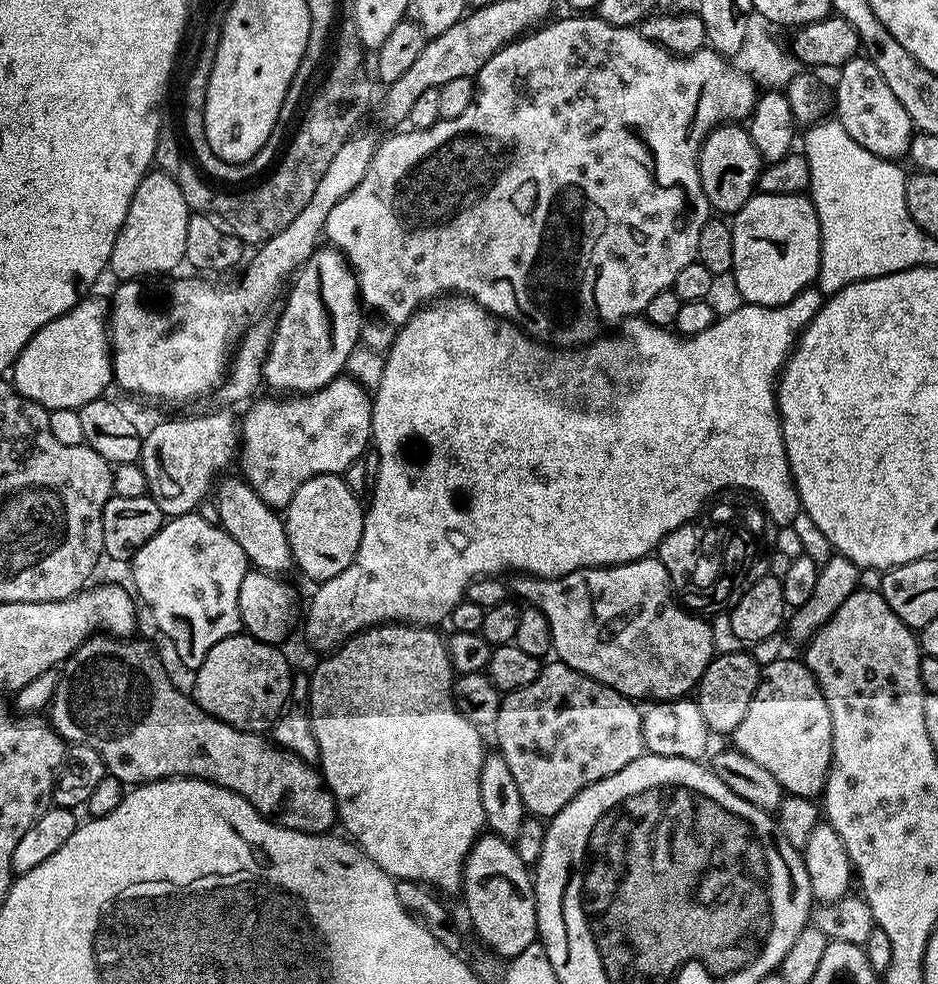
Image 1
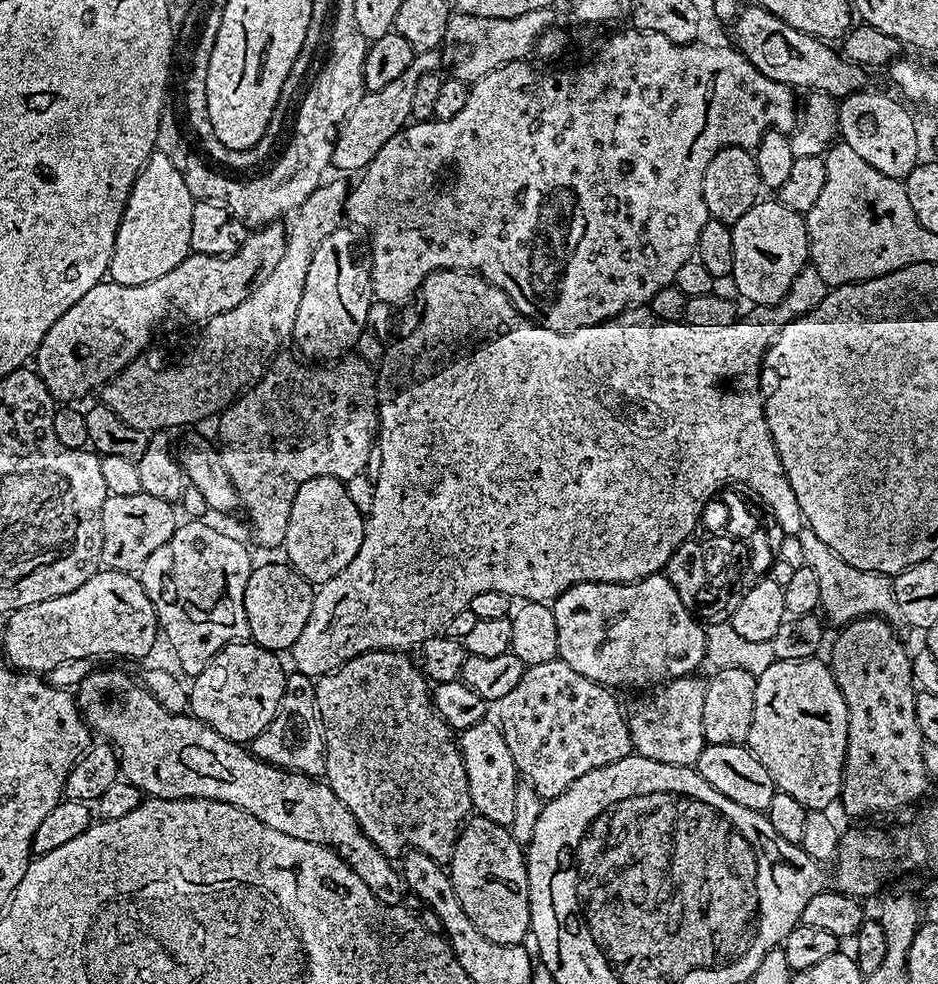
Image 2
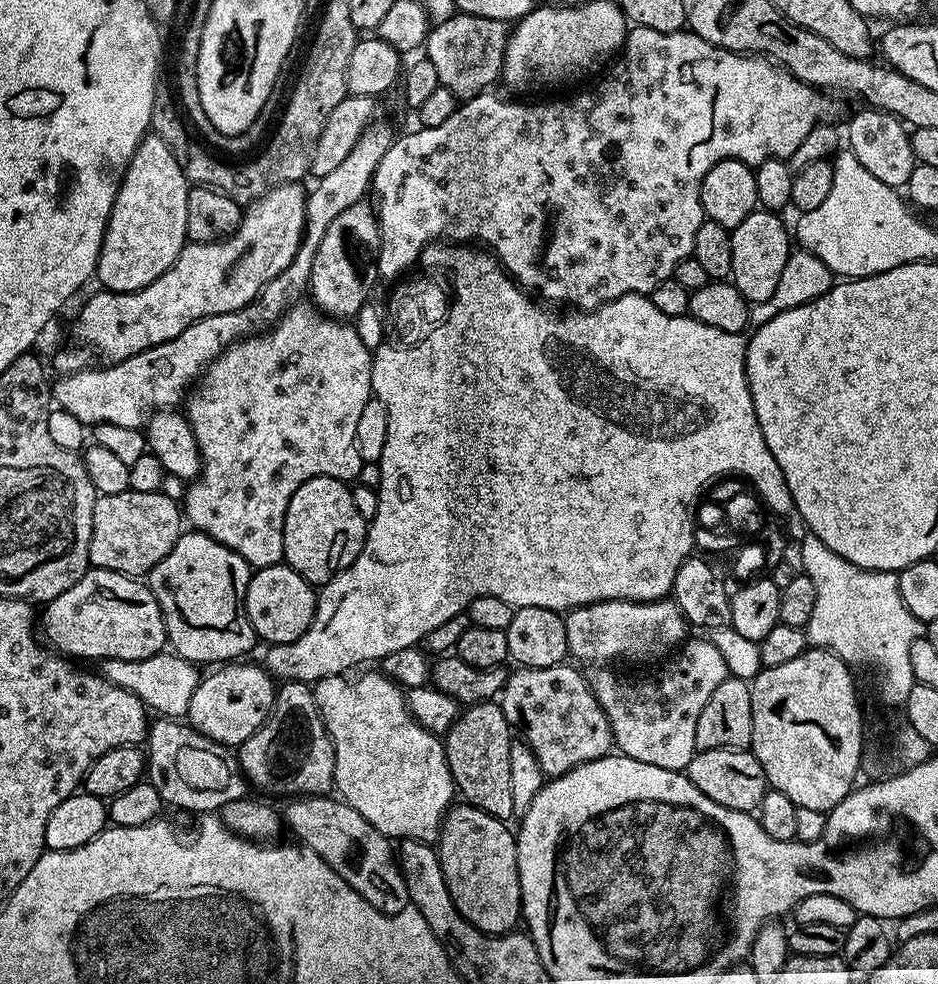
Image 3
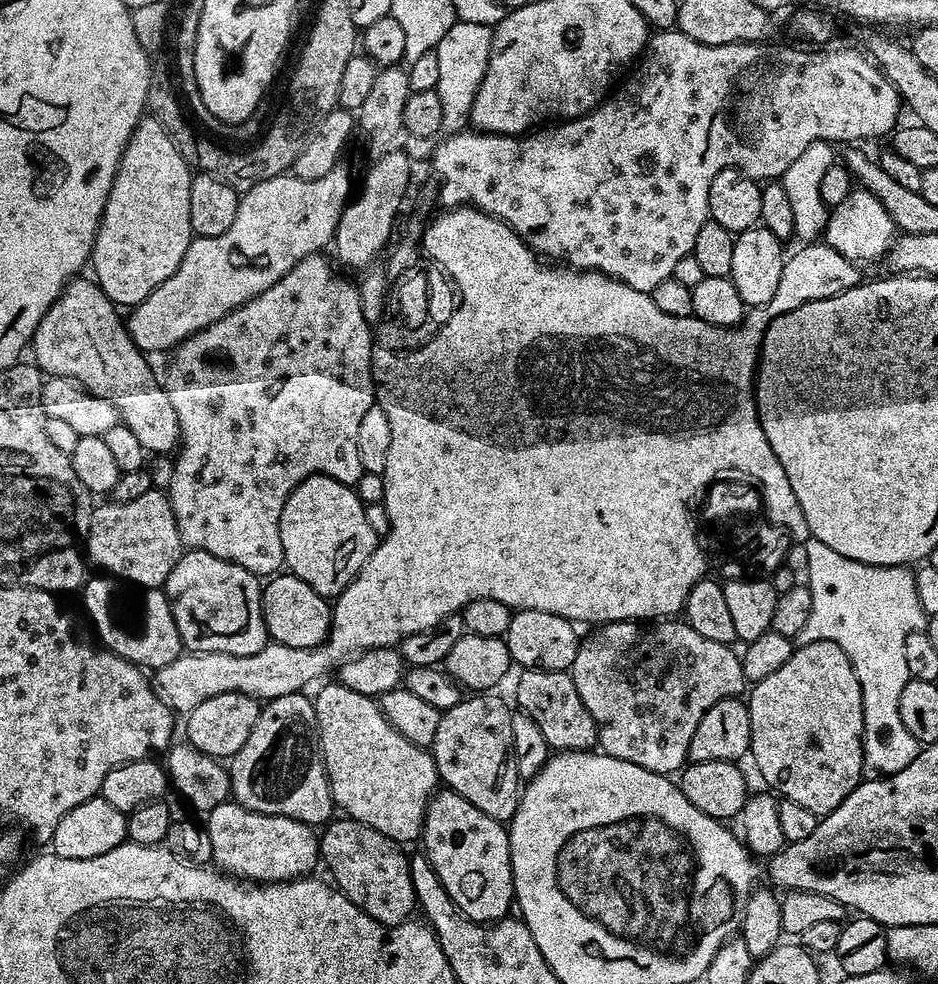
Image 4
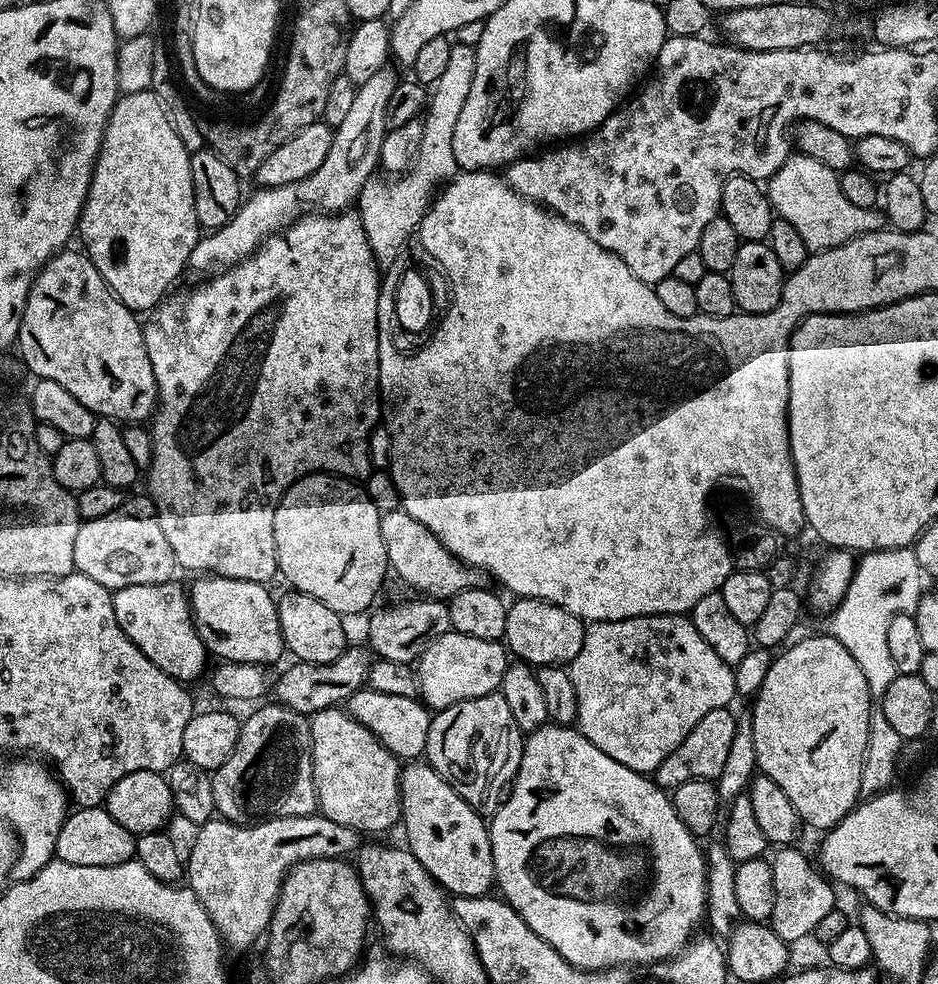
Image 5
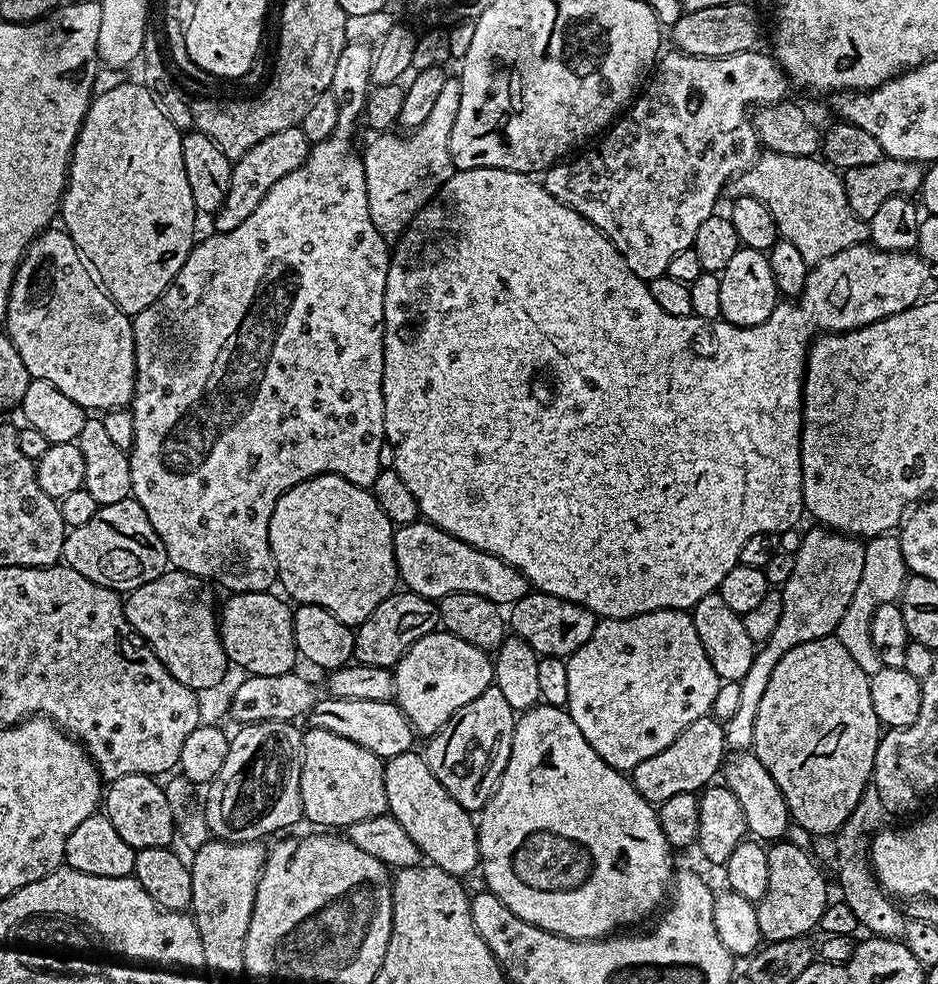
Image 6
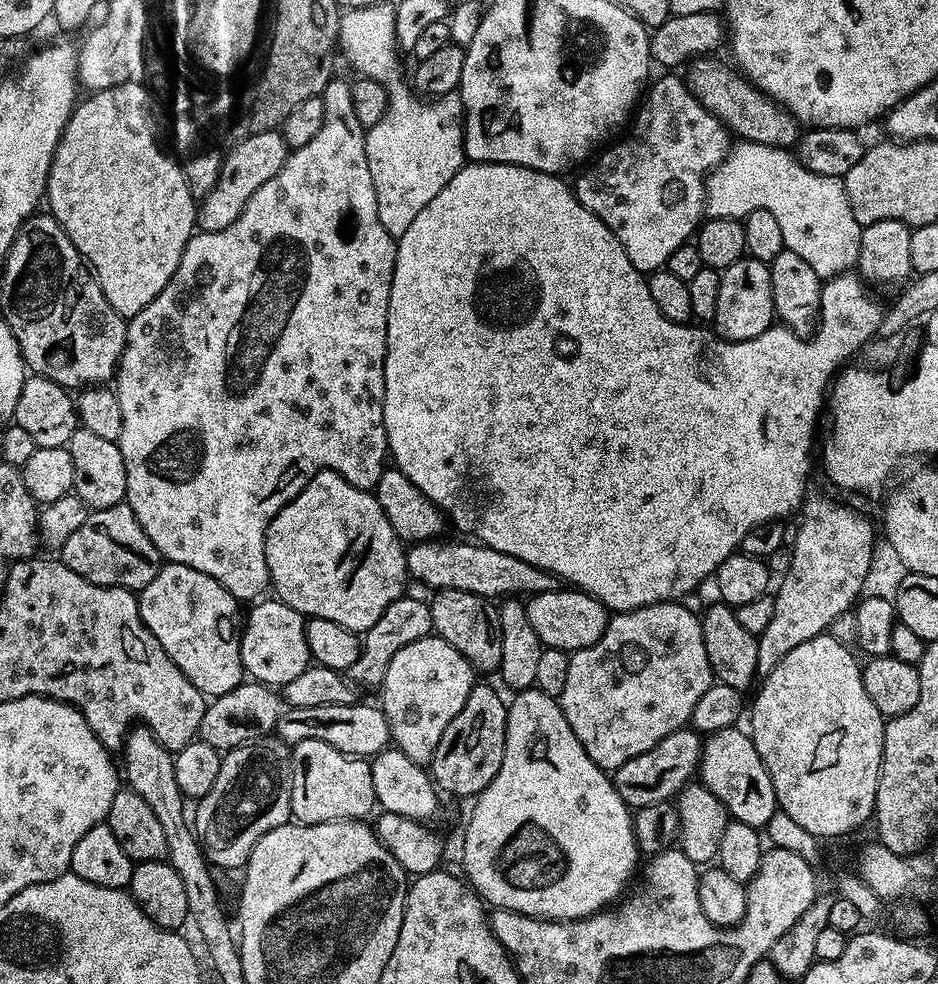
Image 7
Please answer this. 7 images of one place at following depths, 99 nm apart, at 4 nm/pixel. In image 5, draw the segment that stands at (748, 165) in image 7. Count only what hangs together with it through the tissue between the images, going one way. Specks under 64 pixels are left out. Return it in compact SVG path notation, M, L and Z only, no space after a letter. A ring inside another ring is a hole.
M789 155L787 162L767 181L766 191L768 200L772 204L773 213L779 219L790 222L790 225L798 230L799 237L812 252L825 252L827 248L845 244L847 240L852 240L855 236L881 231L886 224L883 211L877 210L875 207L854 206L854 202L850 202L850 198L846 198L846 194L842 194L838 173L830 170L830 166L822 166L822 162L809 156Z

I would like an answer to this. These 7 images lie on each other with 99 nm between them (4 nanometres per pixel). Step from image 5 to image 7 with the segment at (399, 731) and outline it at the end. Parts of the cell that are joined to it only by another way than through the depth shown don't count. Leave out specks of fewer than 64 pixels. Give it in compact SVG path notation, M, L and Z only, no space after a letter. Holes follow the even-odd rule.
M375 703L347 704L346 706L302 706L281 711L274 729L275 735L291 746L307 740L321 740L334 750L342 750L347 756L371 758L389 747L392 731L384 717L383 708ZM373 704L373 705L372 705Z

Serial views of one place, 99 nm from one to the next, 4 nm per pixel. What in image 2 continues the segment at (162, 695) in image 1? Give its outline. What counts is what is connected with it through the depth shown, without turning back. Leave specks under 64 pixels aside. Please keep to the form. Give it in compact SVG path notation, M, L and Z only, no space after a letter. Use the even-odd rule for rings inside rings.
M120 670L91 671L78 686L77 707L89 729L104 736L120 757L123 779L129 780L148 798L158 800L185 800L186 798L206 798L226 802L249 812L258 822L290 834L290 838L302 838L302 842L314 842L332 848L370 886L377 900L385 906L396 906L406 896L404 881L393 861L360 828L360 824L350 814L346 802L334 794L334 790L323 779L307 776L301 772L285 772L253 756L243 744L236 744L230 738L222 738L218 730L206 726L191 714L167 712L143 685L136 683Z

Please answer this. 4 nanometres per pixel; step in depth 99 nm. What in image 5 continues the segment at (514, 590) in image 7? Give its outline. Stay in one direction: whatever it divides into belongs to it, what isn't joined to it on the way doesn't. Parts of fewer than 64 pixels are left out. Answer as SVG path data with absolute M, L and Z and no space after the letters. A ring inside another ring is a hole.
M401 507L383 513L380 518L382 526L382 546L386 546L386 558L389 569L404 584L413 588L413 593L423 594L433 600L449 601L467 588L489 587L490 580L479 568L471 568L469 564L463 564L458 557L450 554L422 522L410 518Z

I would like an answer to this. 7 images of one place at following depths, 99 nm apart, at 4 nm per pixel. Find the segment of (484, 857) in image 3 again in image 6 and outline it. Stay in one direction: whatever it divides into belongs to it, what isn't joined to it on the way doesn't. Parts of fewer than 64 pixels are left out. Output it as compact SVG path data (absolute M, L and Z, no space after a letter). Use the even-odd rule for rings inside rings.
M419 751L403 752L384 760L386 802L388 812L406 830L418 846L421 857L429 864L436 864L452 876L464 878L467 872L475 873L480 862L480 842L476 839L477 821L434 778L430 766Z

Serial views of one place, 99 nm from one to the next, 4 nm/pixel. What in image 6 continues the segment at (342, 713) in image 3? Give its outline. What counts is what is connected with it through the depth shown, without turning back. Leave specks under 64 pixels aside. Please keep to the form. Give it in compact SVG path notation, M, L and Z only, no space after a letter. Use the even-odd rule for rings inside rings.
M308 728L304 732L300 789L304 820L325 824L328 830L344 830L362 818L374 818L388 812L384 760L358 746L358 742L350 742L350 738L330 734L330 730Z

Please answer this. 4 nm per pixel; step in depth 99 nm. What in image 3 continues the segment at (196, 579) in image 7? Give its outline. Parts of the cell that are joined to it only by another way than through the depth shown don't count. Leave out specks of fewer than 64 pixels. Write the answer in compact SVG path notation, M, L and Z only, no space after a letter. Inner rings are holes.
M89 567L84 577L66 594L58 594L58 598L47 601L44 612L44 632L48 635L47 643L57 653L68 658L81 656L84 660L145 660L151 656L159 656L168 644L168 631L164 628L164 615L154 598L152 589L143 579L123 576L120 572L105 568Z

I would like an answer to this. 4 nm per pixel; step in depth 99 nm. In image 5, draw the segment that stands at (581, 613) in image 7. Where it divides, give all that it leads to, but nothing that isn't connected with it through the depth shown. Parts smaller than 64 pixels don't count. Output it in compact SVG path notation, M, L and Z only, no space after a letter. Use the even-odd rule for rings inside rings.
M516 598L508 604L503 643L517 661L529 666L568 666L582 650L585 621L545 600Z

